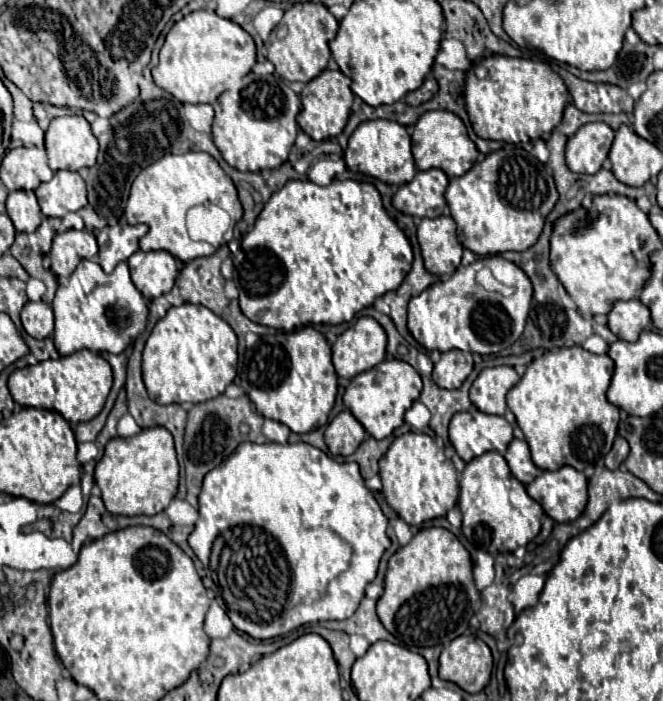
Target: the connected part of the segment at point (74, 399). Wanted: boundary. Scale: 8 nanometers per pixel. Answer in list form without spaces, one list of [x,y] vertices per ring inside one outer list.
[[[87,349],[67,357],[47,359],[25,369],[15,369],[9,375],[9,391],[19,405],[57,411],[71,423],[91,421],[99,415],[111,391],[111,383],[111,365],[101,355]]]

